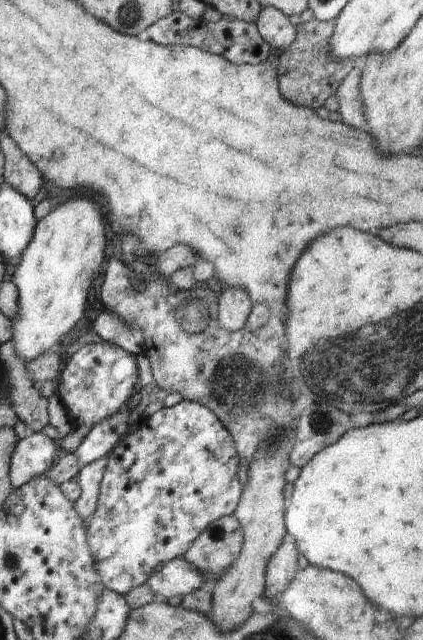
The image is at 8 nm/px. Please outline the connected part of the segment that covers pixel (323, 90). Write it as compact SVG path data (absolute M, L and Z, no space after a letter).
M306 17L302 23L296 25L297 37L291 45L279 53L277 75L281 95L298 106L309 107L317 110L337 93L339 85L353 67L359 65L363 59L351 57L343 61L335 61L331 57L331 35L335 31L335 20L319 21Z

